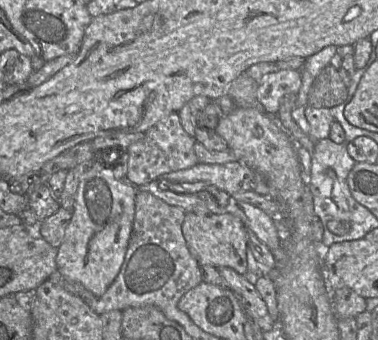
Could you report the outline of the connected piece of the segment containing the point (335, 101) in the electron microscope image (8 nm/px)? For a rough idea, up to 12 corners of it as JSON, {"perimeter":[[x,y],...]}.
{"perimeter":[[329,64],[314,79],[308,105],[332,108],[348,88],[339,69]]}

